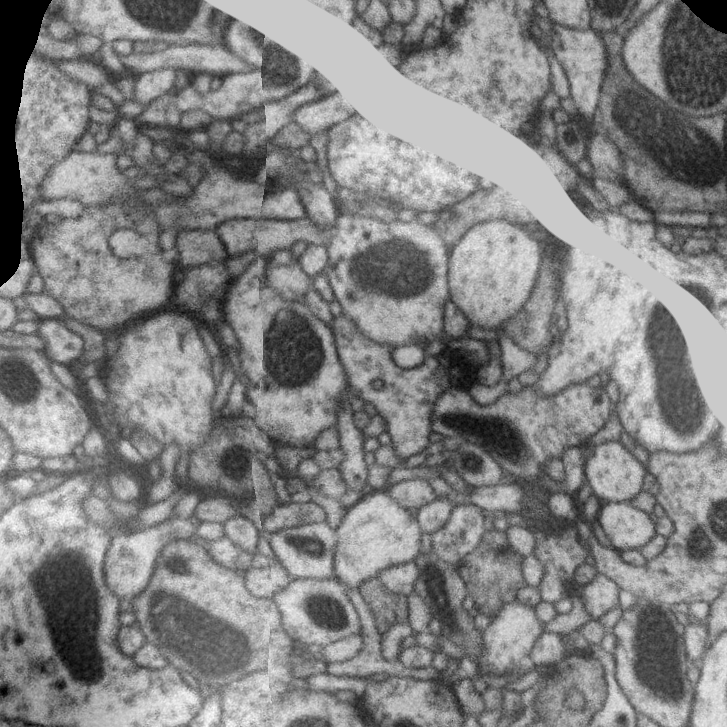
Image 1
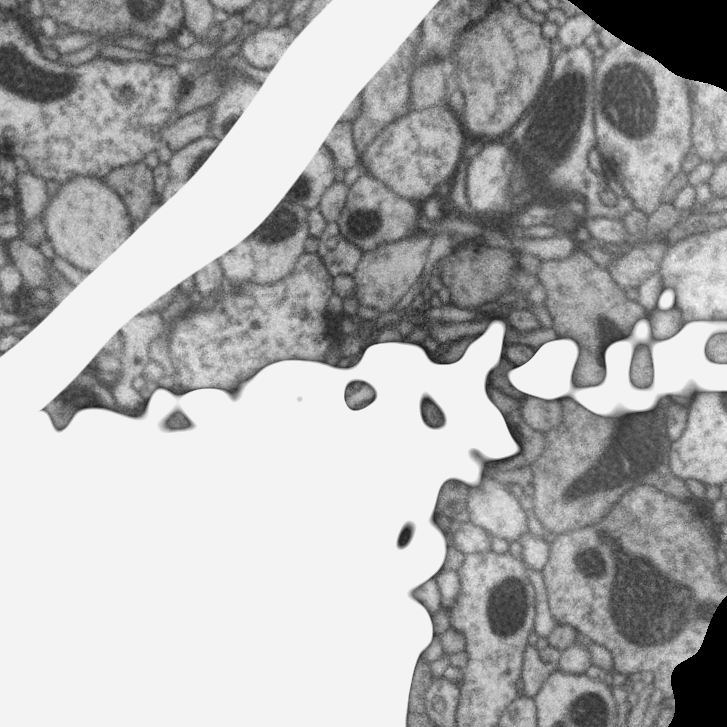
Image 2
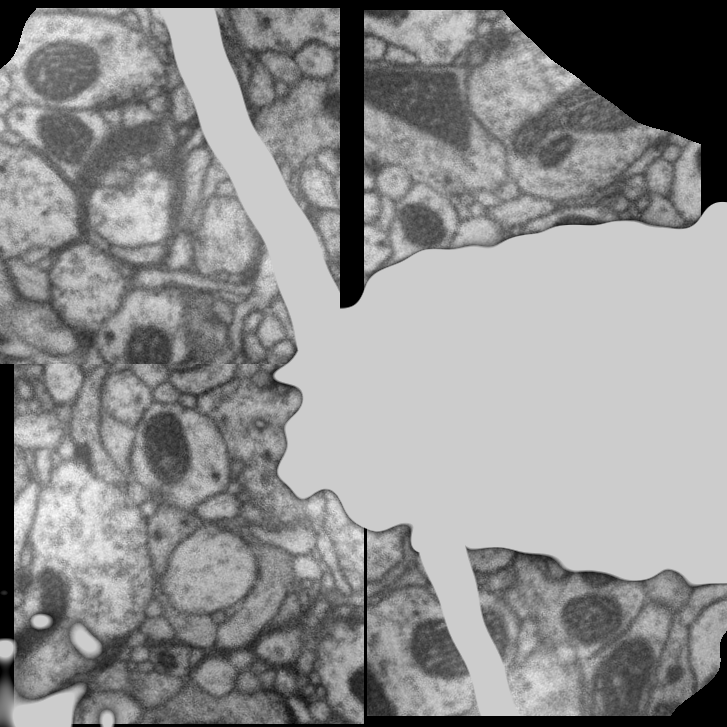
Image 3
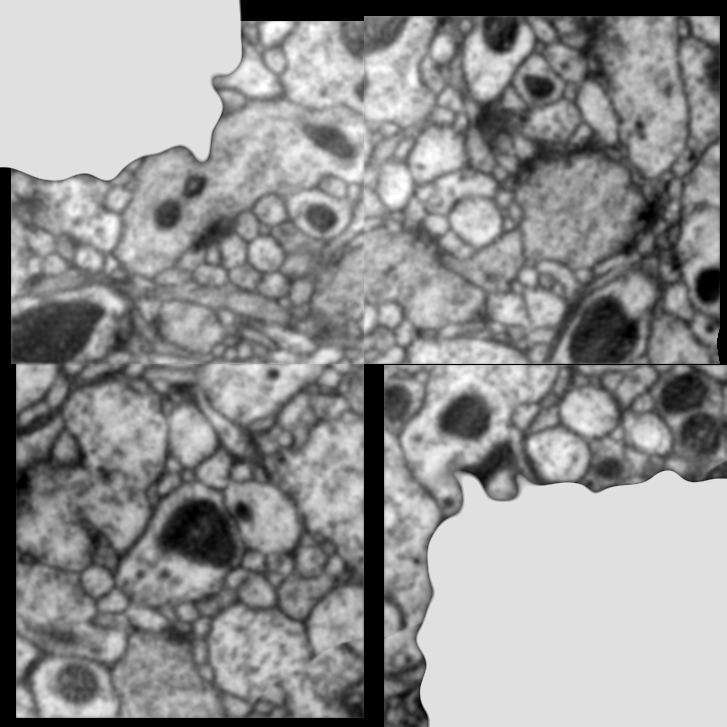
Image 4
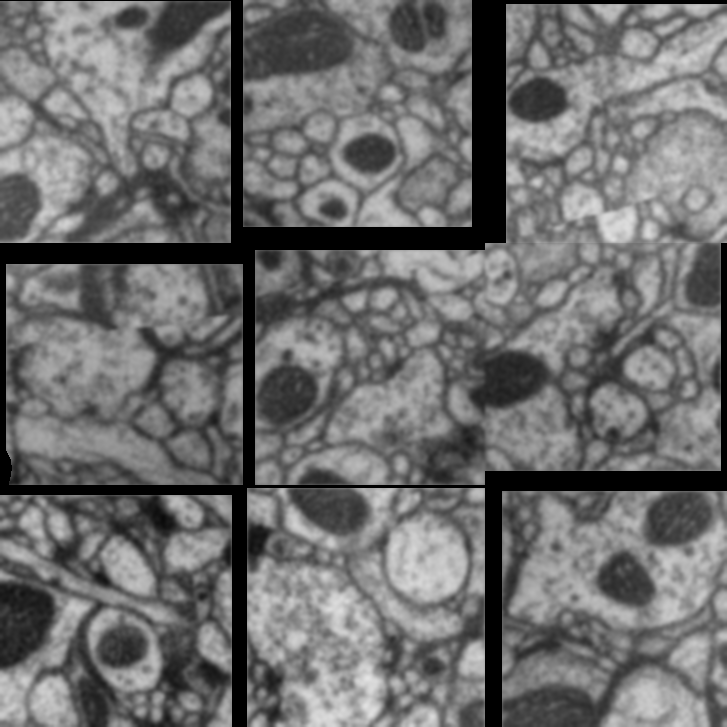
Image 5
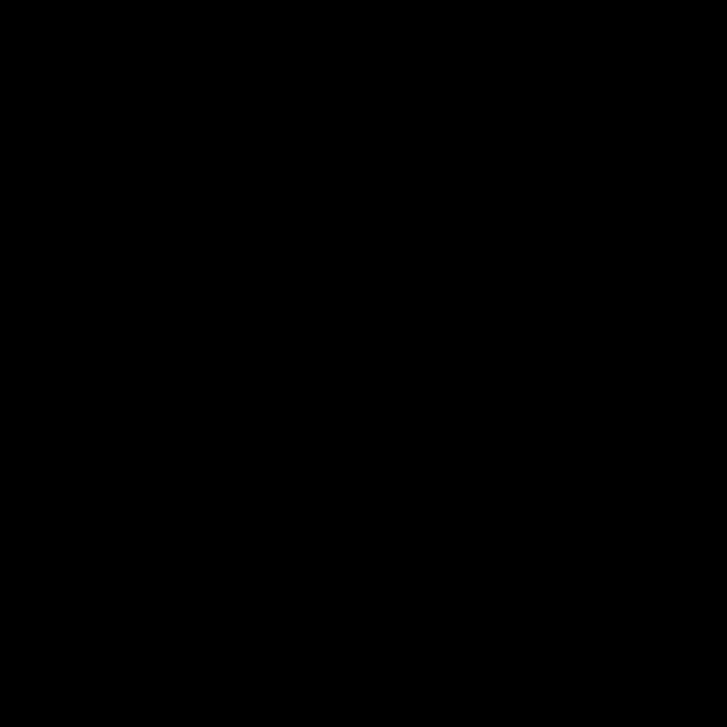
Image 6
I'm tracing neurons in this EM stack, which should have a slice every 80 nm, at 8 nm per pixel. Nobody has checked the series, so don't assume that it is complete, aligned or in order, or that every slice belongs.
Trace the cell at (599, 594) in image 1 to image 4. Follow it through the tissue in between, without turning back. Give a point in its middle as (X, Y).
(546, 310)

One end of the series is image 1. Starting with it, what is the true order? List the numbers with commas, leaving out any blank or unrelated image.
1, 5, 3, 2, 4

